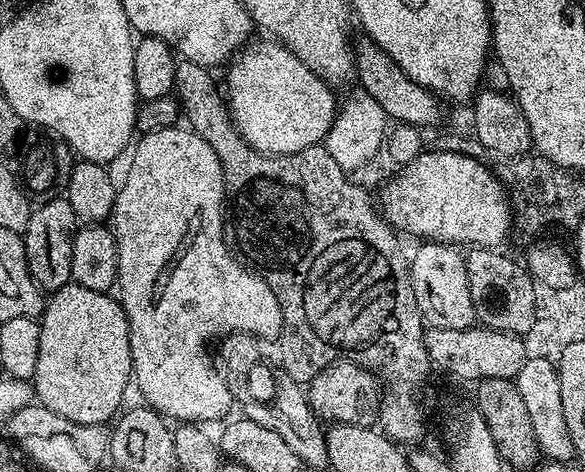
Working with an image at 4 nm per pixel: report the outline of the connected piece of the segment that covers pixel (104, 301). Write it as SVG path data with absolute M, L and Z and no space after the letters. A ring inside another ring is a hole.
M70 282L48 297L39 323L39 362L35 362L31 381L36 399L71 422L112 421L122 407L125 391L131 388L133 374L129 323L120 299Z

